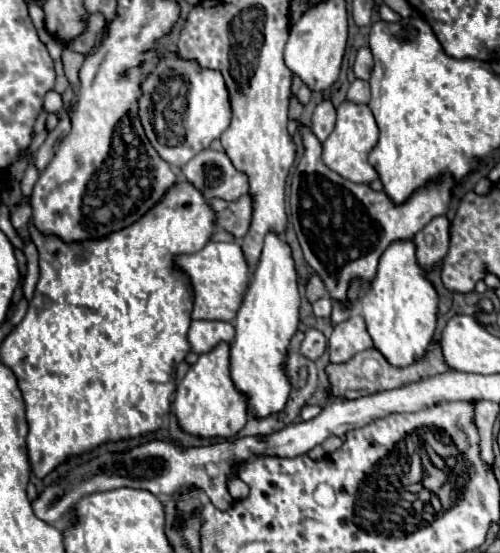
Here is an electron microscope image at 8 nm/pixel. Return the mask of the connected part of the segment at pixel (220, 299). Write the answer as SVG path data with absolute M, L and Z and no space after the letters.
M207 242L201 252L189 256L175 256L173 266L185 274L195 292L193 320L225 320L231 322L237 314L237 306L249 284L249 266L243 258L237 242Z

